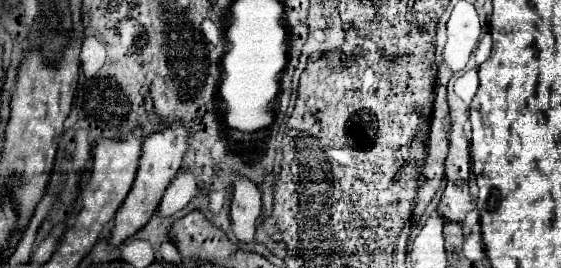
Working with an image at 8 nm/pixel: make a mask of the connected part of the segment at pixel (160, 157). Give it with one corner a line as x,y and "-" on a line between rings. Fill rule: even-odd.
174,122
168,128
144,138
136,180
134,180
134,186
132,186
130,194
126,196
122,208
116,212
116,218
114,218
110,236
108,236
110,246
114,246
114,248
120,246
122,242
126,242
130,236
134,236
140,228
144,228
148,224
152,214
158,210
158,204
160,204
166,188
174,180
174,176
180,172
180,164
182,164
182,156
184,156
186,148
188,148
188,136
186,136
186,128
180,122

